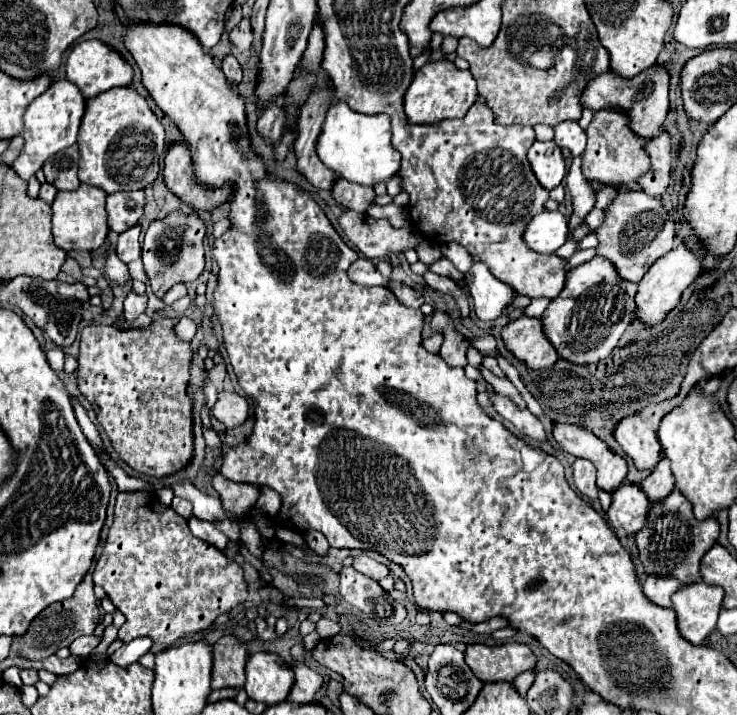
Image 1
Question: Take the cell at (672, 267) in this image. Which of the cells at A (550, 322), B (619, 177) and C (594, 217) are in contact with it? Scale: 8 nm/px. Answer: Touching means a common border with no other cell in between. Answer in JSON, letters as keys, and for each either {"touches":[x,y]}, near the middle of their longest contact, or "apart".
{"A":{"touches":[635,300]},"B":"apart","C":"apart"}

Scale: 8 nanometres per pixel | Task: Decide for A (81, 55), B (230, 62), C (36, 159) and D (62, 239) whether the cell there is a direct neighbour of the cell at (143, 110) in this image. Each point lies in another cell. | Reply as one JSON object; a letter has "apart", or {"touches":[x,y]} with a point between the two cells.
{"A":{"touches":[107,90]},"B":"apart","C":{"touches":[80,121]},"D":{"touches":[95,186]}}

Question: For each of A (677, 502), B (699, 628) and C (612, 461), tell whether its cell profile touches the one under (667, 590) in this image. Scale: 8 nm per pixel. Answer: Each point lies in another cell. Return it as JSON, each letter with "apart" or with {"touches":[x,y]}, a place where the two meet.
{"A":{"touches":[667,576]},"B":{"touches":[672,595]},"C":"apart"}

